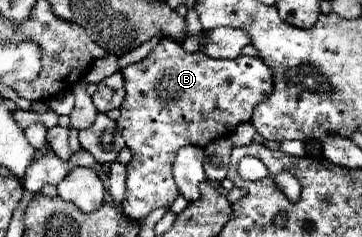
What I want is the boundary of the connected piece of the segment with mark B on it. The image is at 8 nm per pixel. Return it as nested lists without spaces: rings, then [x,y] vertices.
[[[160,39],[142,61],[124,67],[122,75],[126,83],[126,97],[120,105],[120,119],[116,121],[116,127],[132,153],[132,161],[128,163],[126,173],[126,201],[122,209],[128,217],[134,219],[148,217],[154,209],[170,205],[180,195],[172,177],[172,161],[180,147],[206,147],[210,141],[230,135],[240,123],[250,121],[252,109],[266,101],[274,91],[272,71],[264,65],[262,59],[244,55],[236,59],[212,59],[202,51],[186,53],[182,45],[172,39]]]

